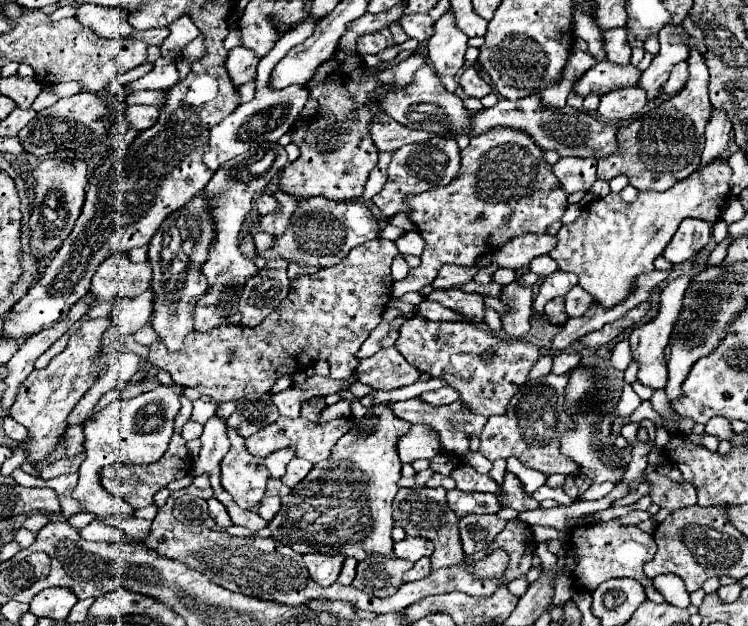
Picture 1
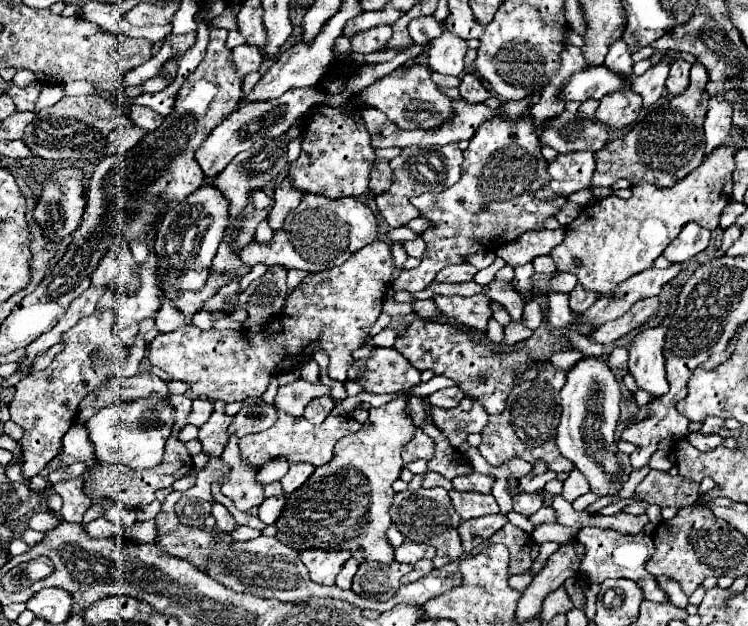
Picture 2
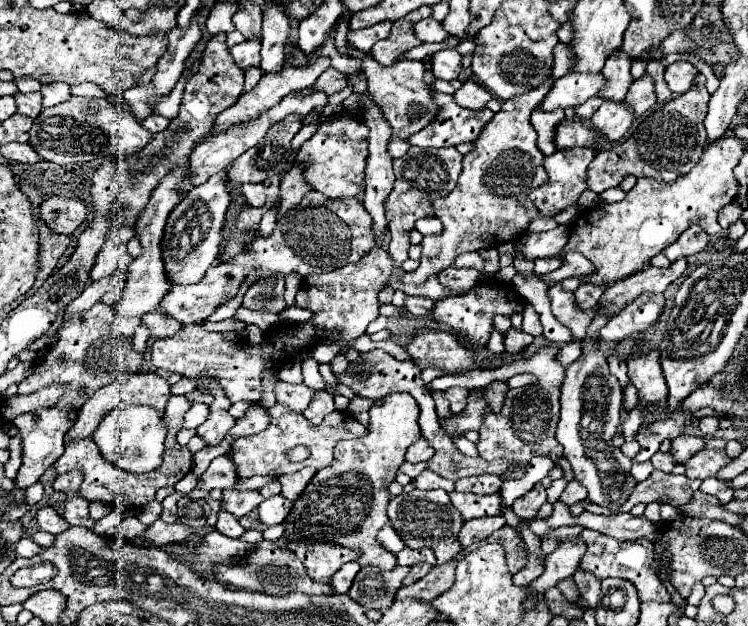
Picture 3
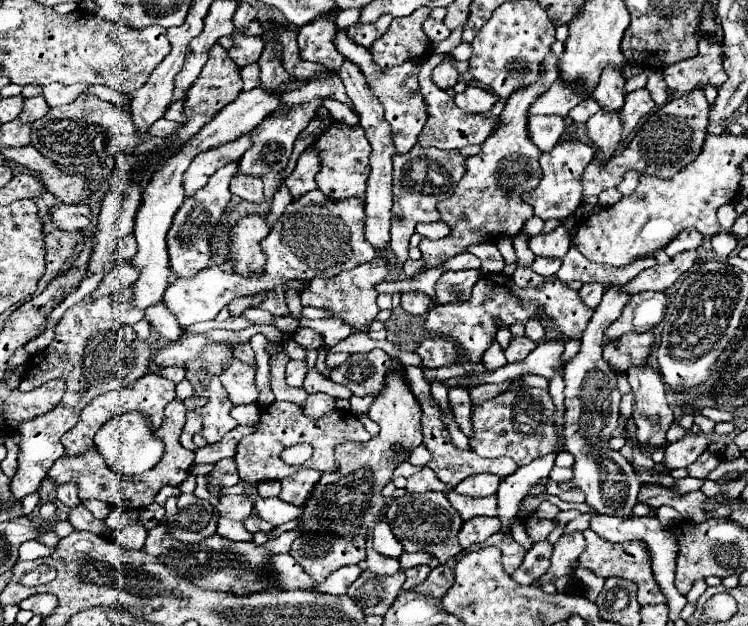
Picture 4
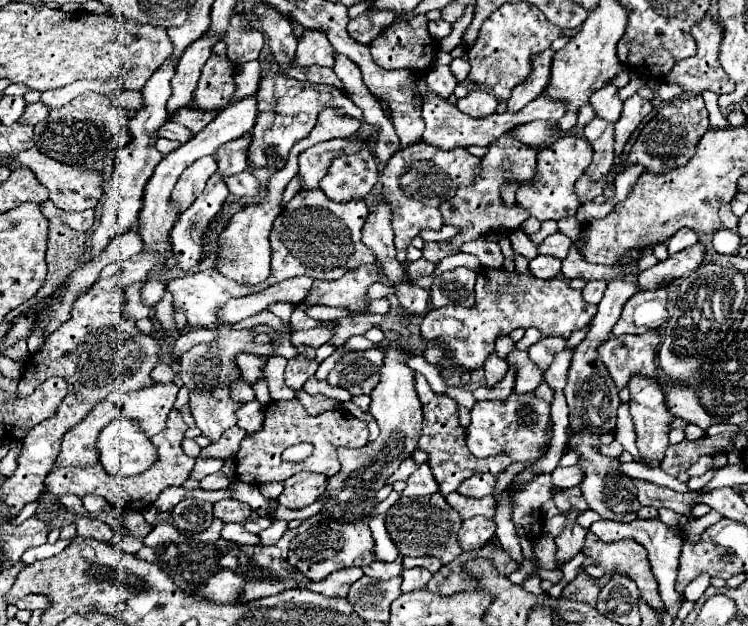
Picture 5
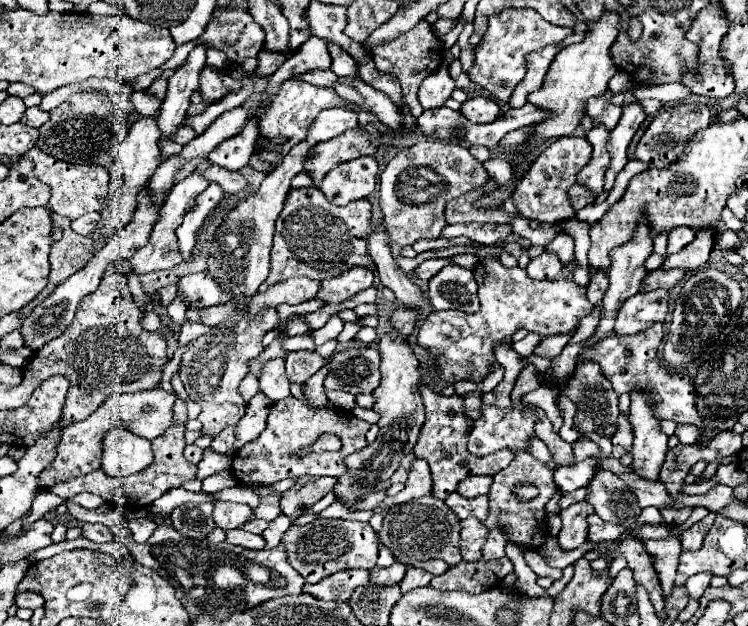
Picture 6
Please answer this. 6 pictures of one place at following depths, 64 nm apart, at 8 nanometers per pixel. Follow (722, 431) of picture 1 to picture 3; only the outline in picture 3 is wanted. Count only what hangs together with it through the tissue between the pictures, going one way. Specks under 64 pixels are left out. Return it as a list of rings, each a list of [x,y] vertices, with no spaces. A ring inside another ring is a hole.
[[[716,416],[700,418],[700,422],[698,422],[698,426],[700,426],[700,430],[702,430],[702,434],[704,434],[704,436],[714,434],[714,432],[718,430],[718,424],[720,424],[720,418],[716,418]]]

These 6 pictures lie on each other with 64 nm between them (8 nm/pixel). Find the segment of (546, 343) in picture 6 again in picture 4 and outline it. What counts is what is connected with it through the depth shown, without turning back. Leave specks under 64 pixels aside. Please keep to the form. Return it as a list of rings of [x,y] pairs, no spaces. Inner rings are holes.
[[[540,342],[522,362],[516,362],[516,370],[524,370],[530,374],[540,374],[546,380],[554,376],[556,370],[560,370],[560,356],[564,352],[564,342]]]

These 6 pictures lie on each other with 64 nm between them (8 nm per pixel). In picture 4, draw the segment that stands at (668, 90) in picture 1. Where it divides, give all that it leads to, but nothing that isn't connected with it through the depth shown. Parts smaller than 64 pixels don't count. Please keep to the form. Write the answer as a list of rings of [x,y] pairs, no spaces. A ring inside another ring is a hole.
[[[698,34],[698,56],[666,66],[662,74],[668,88],[674,90],[676,94],[688,94],[696,86],[706,86],[708,82],[720,86],[726,80],[720,48],[704,40],[700,34]]]

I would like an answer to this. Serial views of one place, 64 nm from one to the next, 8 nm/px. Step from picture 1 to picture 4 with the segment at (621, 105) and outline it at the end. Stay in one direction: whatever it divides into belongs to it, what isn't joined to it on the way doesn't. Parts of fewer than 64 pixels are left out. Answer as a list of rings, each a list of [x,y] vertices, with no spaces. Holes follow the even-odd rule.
[[[598,110],[586,122],[586,134],[596,144],[598,152],[600,152],[600,154],[596,154],[598,160],[604,160],[604,158],[612,156],[612,152],[618,148],[620,136],[622,136],[620,112]]]

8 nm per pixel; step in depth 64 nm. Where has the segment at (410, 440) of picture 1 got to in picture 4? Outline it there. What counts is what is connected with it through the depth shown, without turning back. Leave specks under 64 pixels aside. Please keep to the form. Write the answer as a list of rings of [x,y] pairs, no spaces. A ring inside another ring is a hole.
[[[420,444],[420,446],[416,446],[412,452],[410,452],[410,464],[416,464],[416,466],[424,466],[424,464],[428,464],[430,462],[430,456],[432,456],[432,452],[424,446],[424,444]]]

